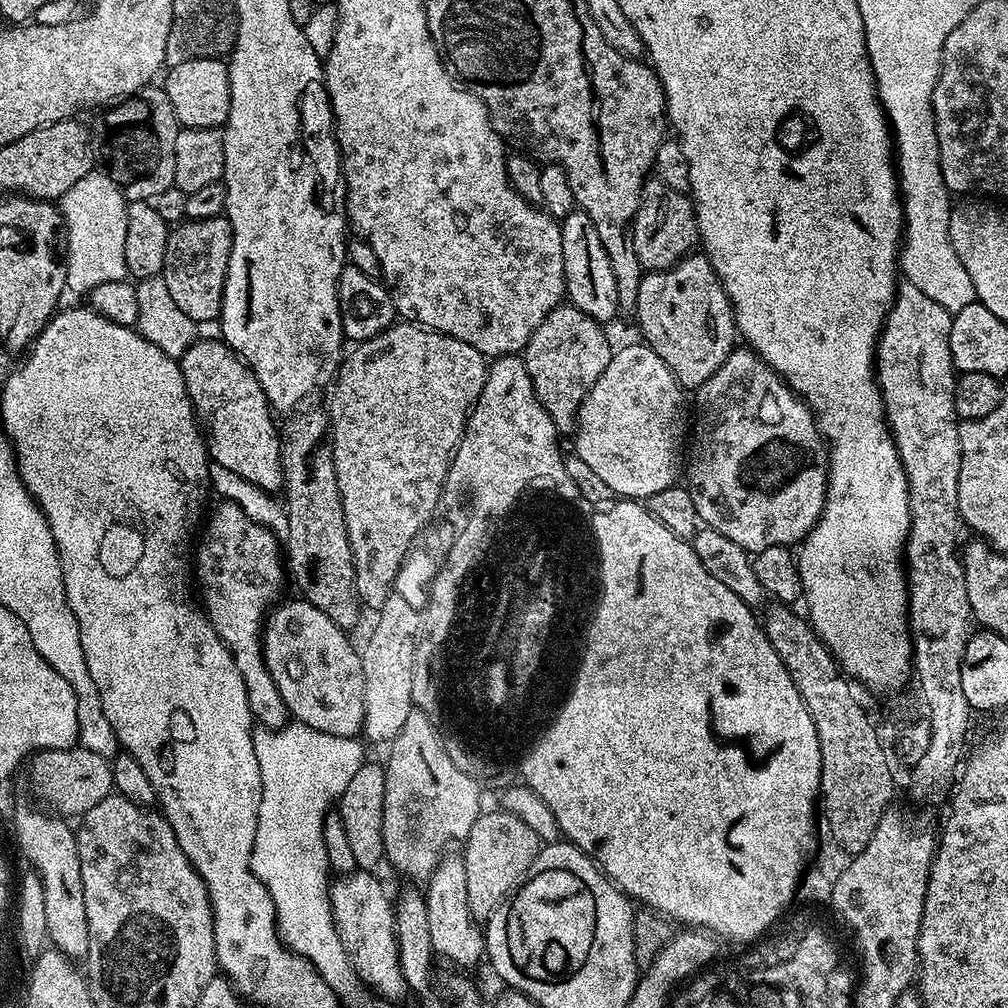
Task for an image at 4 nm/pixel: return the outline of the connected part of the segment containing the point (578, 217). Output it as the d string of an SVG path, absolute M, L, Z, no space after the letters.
M581 210L570 213L560 224L562 258L564 259L564 291L567 299L590 318L609 322L620 312L618 285L614 283L614 266L606 258L606 250L594 230L594 222Z

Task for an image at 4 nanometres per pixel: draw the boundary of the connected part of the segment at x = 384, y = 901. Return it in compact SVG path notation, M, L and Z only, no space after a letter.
M357 870L333 879L328 894L332 903L334 926L342 942L342 950L352 963L357 976L381 1000L395 1002L410 996L406 978L400 969L400 951L396 945L396 914L393 901L380 885L380 880L368 870Z

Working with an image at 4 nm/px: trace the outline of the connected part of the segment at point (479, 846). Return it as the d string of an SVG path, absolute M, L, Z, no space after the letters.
M503 810L485 811L476 819L468 839L463 841L462 855L466 866L466 896L472 916L487 922L497 906L507 901L510 893L527 876L542 841L514 814Z

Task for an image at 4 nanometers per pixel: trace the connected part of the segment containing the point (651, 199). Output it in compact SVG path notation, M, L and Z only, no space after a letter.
M649 178L644 182L644 196L633 218L631 233L634 254L638 254L641 268L649 272L672 268L695 249L692 247L697 247L696 209L685 193L670 190L670 186L658 178Z

